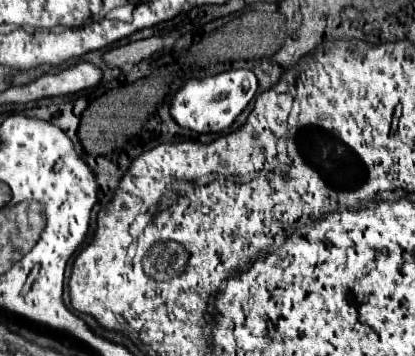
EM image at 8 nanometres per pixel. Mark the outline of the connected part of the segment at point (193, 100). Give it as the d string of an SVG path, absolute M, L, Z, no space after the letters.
M227 70L215 76L207 76L207 78L189 78L171 96L169 112L173 120L183 120L183 128L191 132L197 132L197 134L221 132L235 122L235 118L243 112L243 108L255 96L257 88L259 84L257 84L255 74L241 72L241 70Z

